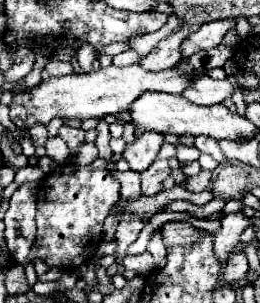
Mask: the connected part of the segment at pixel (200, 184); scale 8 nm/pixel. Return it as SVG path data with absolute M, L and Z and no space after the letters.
M200 171L200 173L194 175L194 177L186 177L186 185L184 185L184 187L186 187L188 191L192 191L192 193L204 191L204 189L208 187L210 179L212 179L212 171Z

